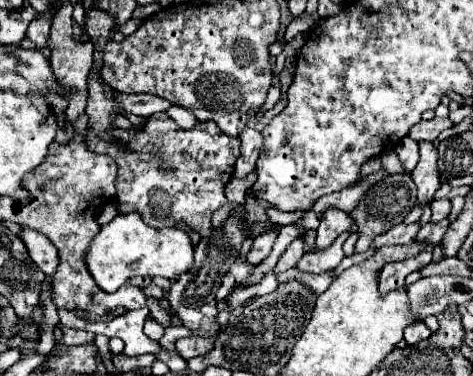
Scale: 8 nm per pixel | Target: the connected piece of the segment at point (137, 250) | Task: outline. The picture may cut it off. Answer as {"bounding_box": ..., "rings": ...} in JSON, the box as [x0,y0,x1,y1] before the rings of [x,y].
{"bounding_box":[87,213,193,293],"rings":[[[119,213],[109,225],[101,227],[101,231],[91,241],[91,249],[87,251],[87,269],[93,275],[95,283],[107,293],[117,291],[125,281],[139,275],[151,278],[160,276],[175,279],[175,277],[187,273],[187,269],[191,269],[191,265],[193,265],[193,243],[189,239],[189,235],[185,231],[175,229],[175,227],[153,229],[147,223],[143,223],[139,213],[129,213],[129,215]]]}

